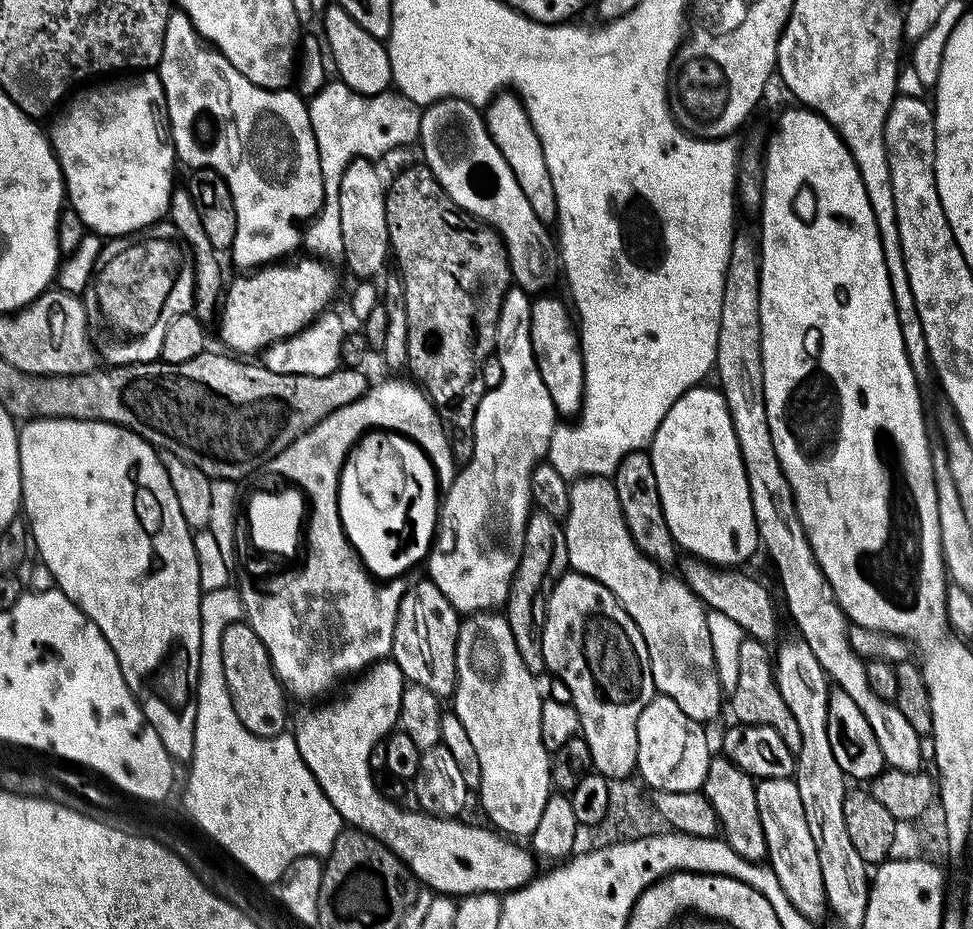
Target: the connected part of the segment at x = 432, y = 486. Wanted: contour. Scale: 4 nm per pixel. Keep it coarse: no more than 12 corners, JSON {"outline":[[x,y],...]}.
{"outline":[[392,425],[340,467],[344,536],[377,581],[438,531],[429,449]]}

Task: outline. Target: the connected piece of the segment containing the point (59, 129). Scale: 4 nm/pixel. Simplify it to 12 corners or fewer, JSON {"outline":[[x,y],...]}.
{"outline":[[159,71],[82,93],[52,132],[67,203],[101,238],[168,215]]}

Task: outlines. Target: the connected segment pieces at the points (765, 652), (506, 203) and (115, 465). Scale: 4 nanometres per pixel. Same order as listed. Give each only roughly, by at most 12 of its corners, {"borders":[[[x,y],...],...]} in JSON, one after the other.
{"borders":[[[742,642],[732,712],[802,746],[765,645]],[[466,100],[423,109],[423,163],[462,212],[504,240],[515,287],[544,294],[562,272]],[[29,420],[39,563],[191,761],[198,554],[160,452]]]}

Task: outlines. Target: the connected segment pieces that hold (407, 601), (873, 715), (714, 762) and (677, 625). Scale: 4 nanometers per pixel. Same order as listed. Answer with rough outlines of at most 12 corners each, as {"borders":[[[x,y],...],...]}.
{"borders":[[[438,586],[402,598],[391,659],[409,685],[456,691],[461,617]],[[736,234],[715,375],[763,551],[799,639],[858,702],[885,765],[920,737],[870,690],[850,624],[802,530],[764,405],[760,261]],[[722,754],[702,791],[724,841],[760,862],[768,847],[753,777]],[[571,481],[568,567],[634,618],[656,691],[720,712],[708,612],[640,551],[615,483]]]}

